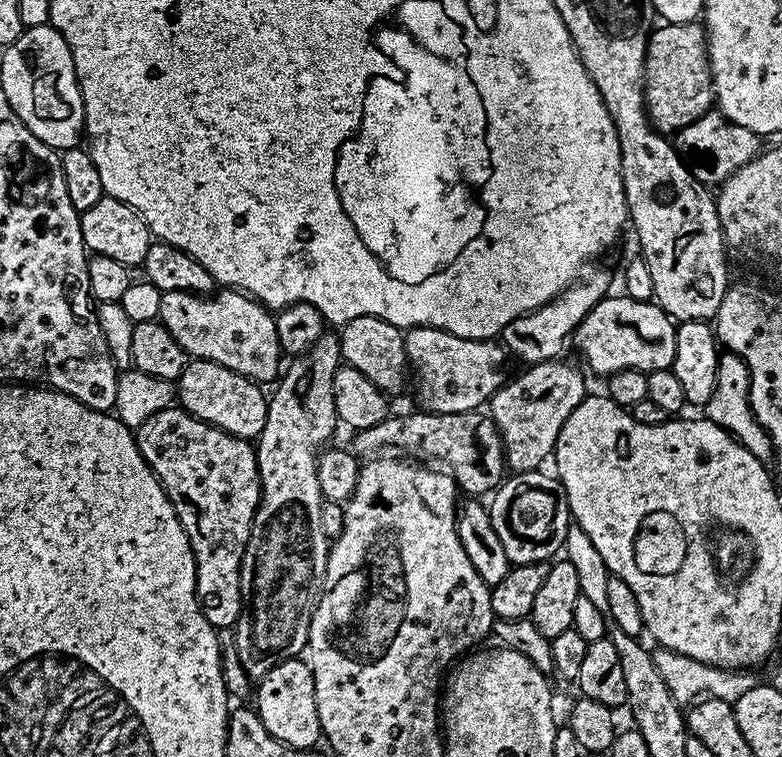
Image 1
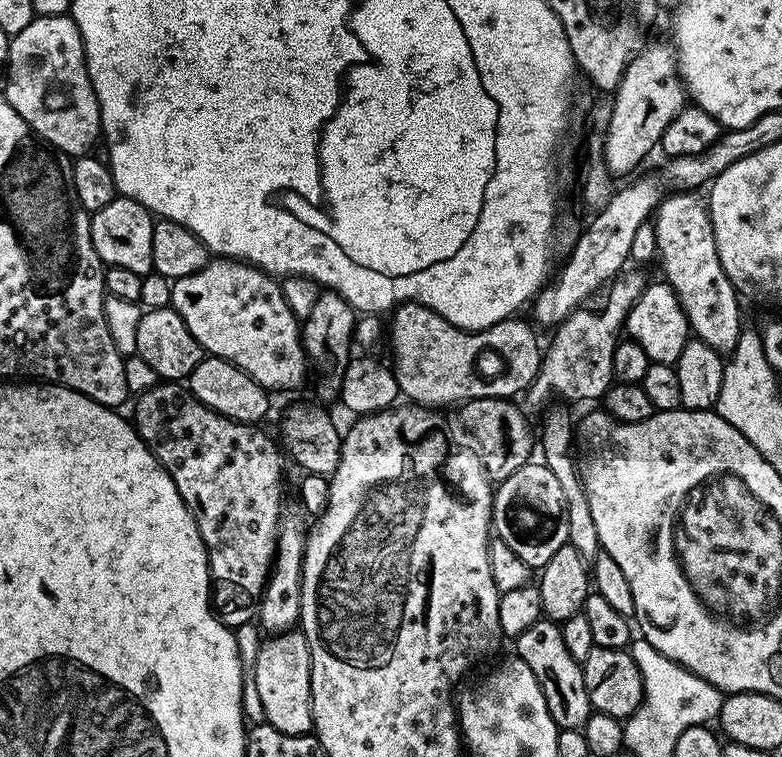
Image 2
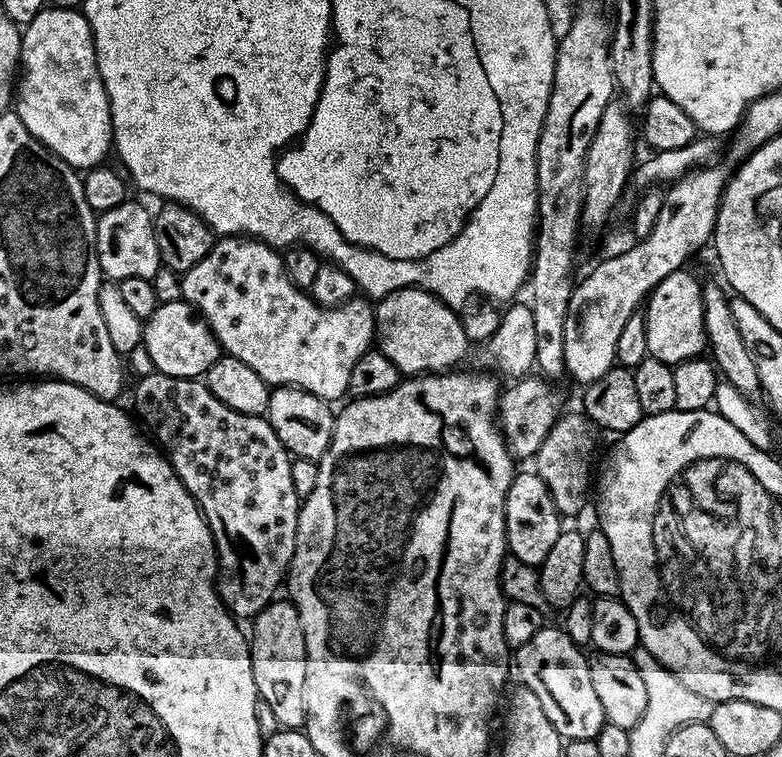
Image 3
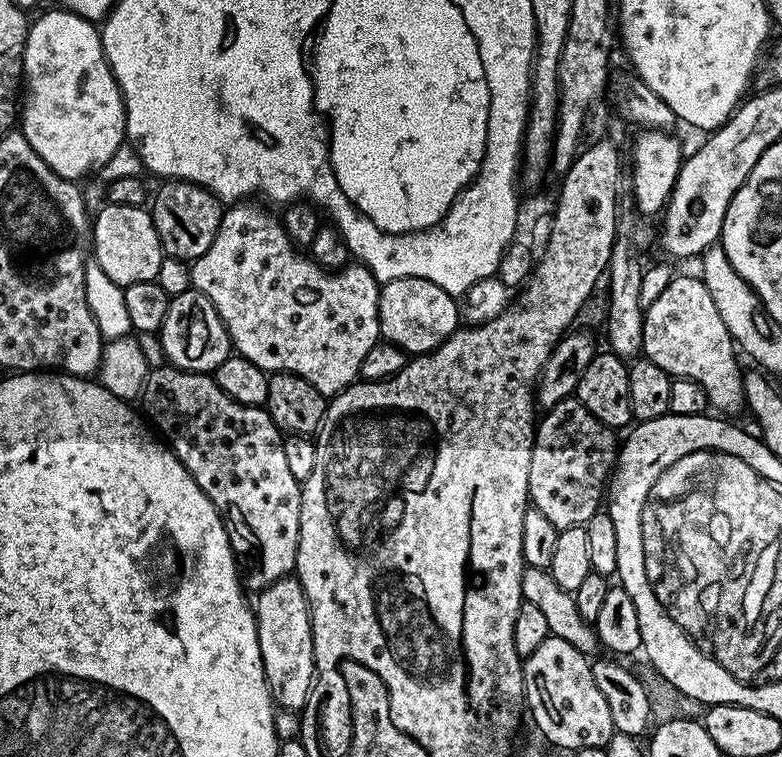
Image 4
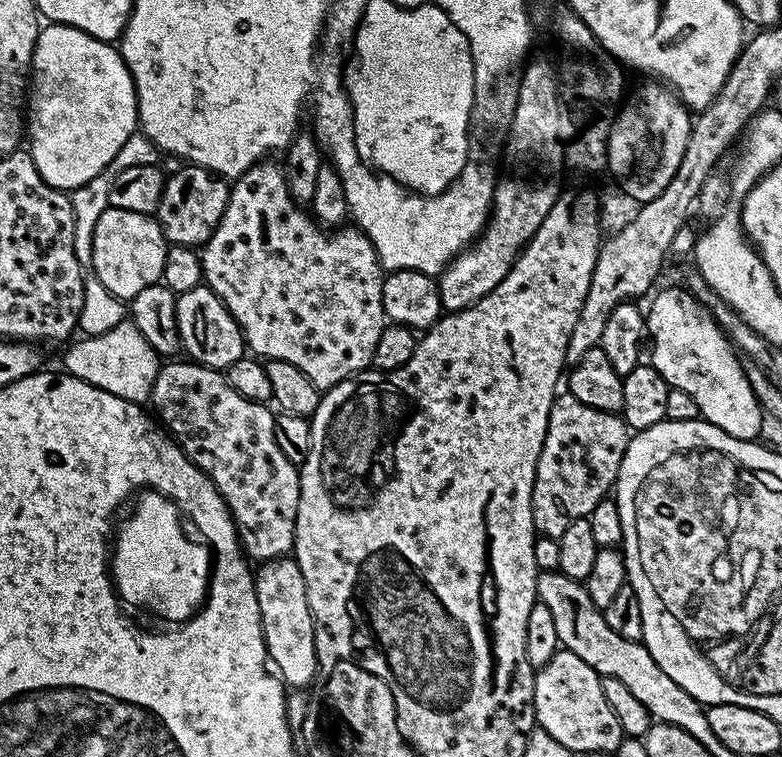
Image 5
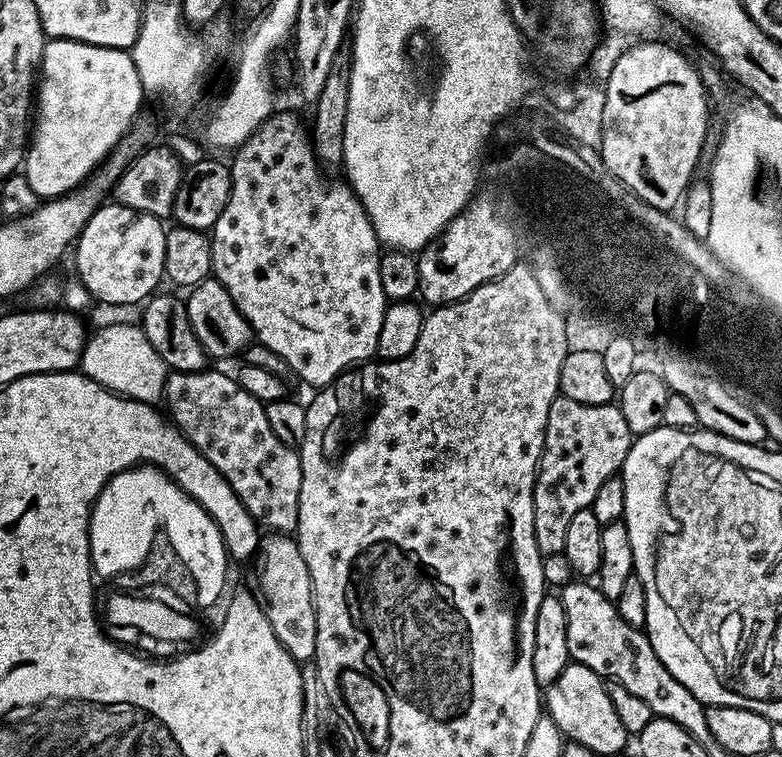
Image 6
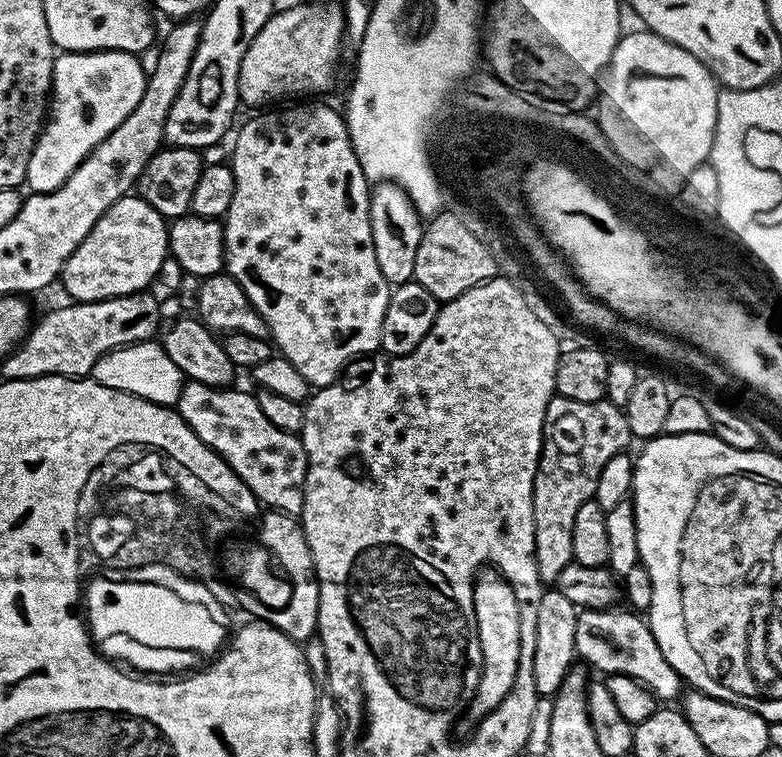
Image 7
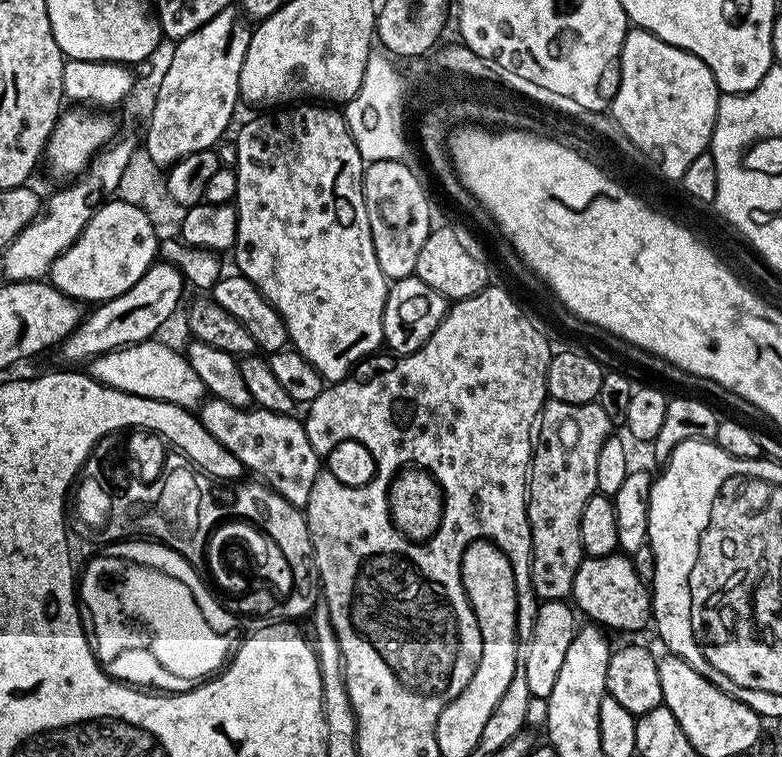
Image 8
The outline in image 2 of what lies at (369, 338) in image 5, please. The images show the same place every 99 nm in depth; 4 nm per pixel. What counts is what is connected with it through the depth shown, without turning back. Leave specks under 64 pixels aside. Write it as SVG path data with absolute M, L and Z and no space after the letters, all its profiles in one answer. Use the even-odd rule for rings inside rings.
M227 258L209 259L202 270L172 281L171 307L175 308L182 322L186 322L186 330L194 334L207 355L238 366L263 388L296 388L304 380L304 371L309 371L310 361L301 344L301 321L290 310L280 284L250 263Z

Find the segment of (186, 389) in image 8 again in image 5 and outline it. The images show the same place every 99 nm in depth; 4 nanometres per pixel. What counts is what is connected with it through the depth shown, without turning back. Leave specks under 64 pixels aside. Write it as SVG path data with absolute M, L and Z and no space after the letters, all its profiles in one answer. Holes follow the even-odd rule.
M125 318L112 330L97 336L85 335L77 344L71 344L67 345L68 353L64 356L63 364L71 376L82 378L110 394L118 394L118 398L126 398L135 404L143 405L151 397L162 360L131 319Z

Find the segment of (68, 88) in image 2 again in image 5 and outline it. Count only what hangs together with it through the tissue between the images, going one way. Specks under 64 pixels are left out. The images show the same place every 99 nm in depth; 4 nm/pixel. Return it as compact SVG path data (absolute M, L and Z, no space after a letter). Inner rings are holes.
M53 24L41 27L34 54L32 55L32 70L30 73L30 95L26 100L26 140L32 143L30 155L34 166L38 166L38 174L50 186L61 190L73 190L90 182L95 175L101 174L106 169L108 163L121 150L123 143L130 138L132 132L137 131L138 117L136 114L136 87L132 81L130 70L124 64L124 59L120 57L119 51L111 43L103 40L95 40L90 34L86 34L81 28L71 28L68 24Z

